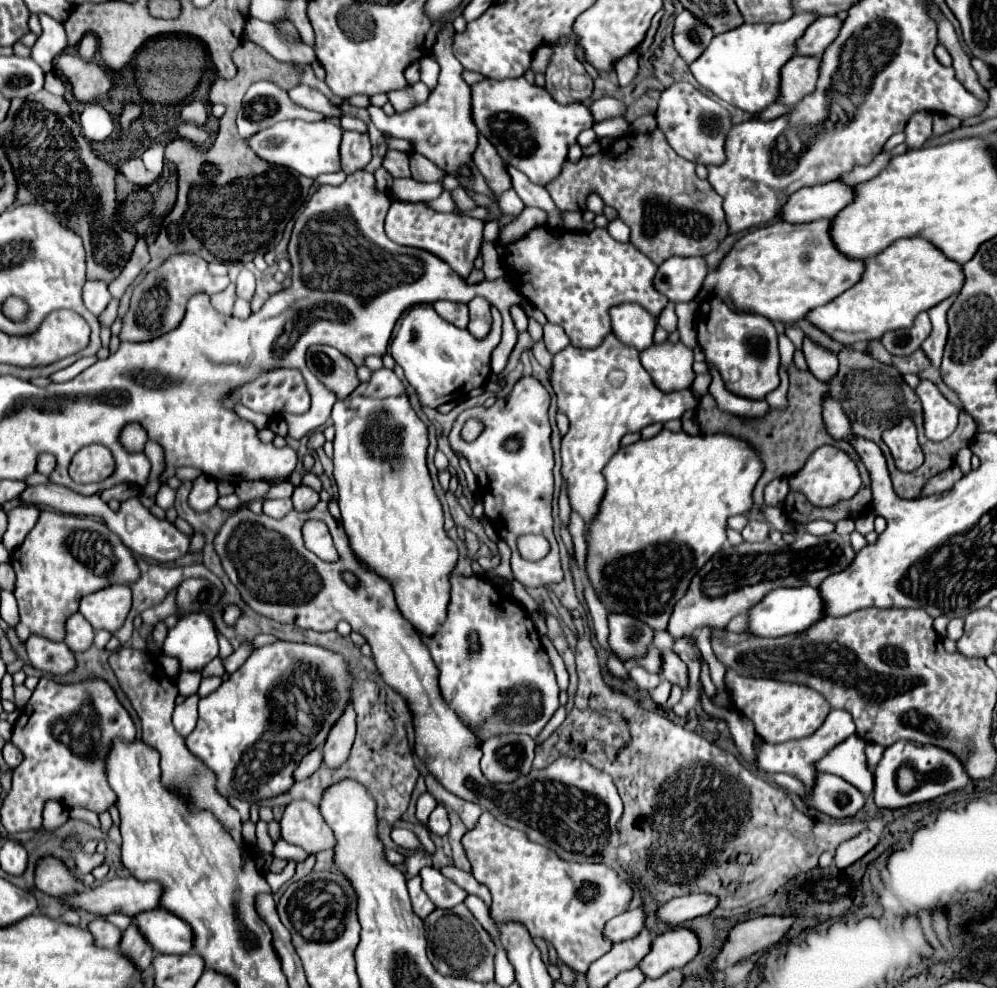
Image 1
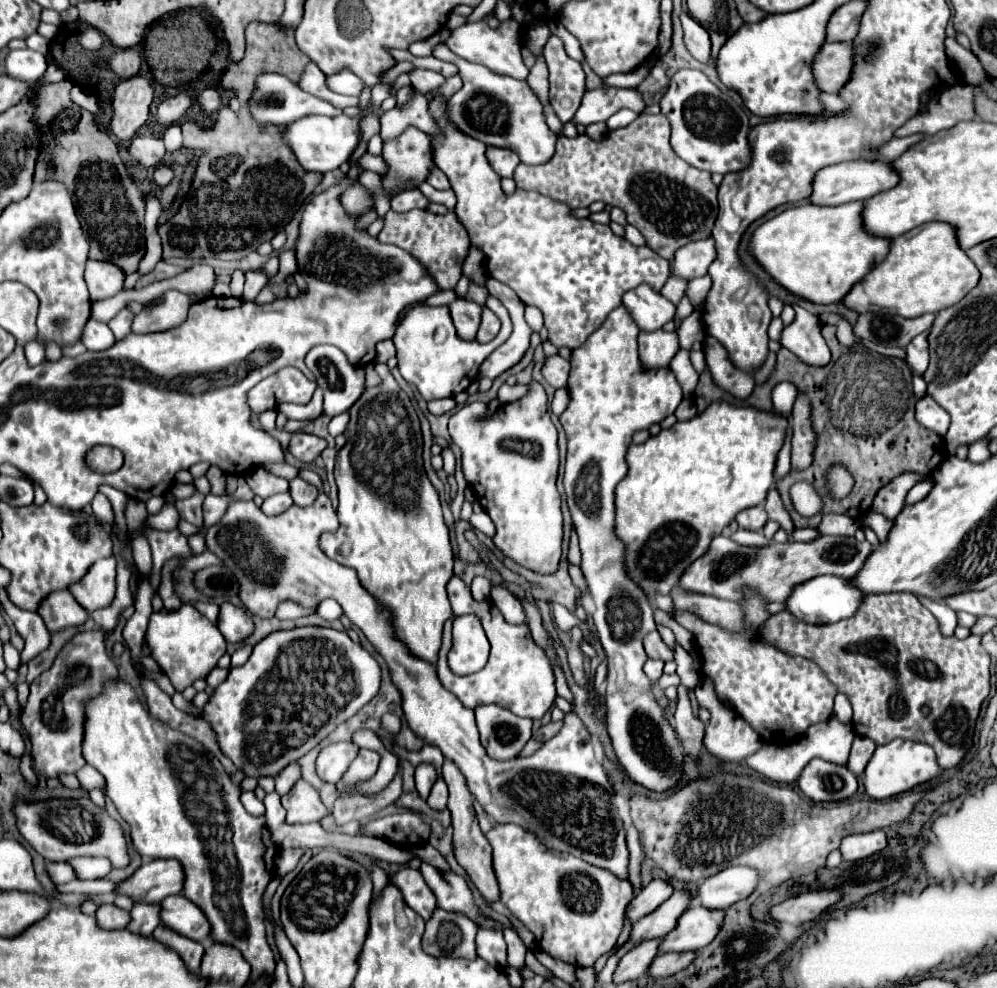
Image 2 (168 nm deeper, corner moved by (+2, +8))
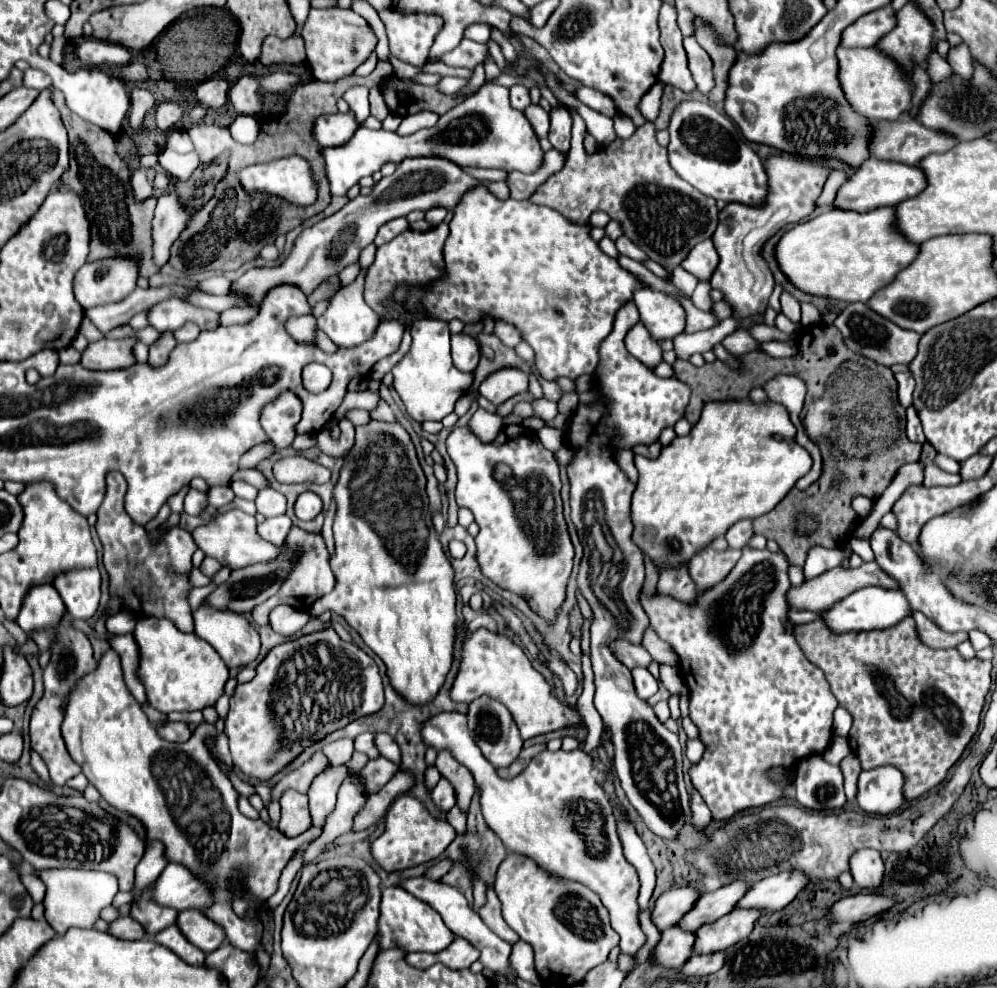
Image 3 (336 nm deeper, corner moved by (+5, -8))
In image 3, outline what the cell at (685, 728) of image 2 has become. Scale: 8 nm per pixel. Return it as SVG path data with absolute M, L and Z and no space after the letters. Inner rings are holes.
M692 790L692 800L690 800L690 808L692 808L692 824L696 830L706 830L708 824L712 822L712 816L710 816L710 810L708 806L698 798L696 790Z

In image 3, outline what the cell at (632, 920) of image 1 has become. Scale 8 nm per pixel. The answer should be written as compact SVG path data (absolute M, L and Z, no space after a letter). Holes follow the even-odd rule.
M672 888L668 892L664 892L658 902L656 908L652 908L652 920L660 930L672 928L674 924L678 924L678 920L682 920L682 916L686 912L690 912L694 900L698 900L698 896L702 896L700 890L696 888Z

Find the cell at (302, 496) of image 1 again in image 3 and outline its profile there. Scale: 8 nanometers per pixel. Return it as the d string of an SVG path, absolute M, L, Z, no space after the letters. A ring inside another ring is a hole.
M304 492L298 496L294 512L300 520L314 520L322 512L322 498L314 492Z

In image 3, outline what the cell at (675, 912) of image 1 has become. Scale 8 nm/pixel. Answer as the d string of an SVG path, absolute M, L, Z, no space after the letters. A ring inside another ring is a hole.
M786 870L776 876L754 882L736 908L766 908L772 912L782 910L808 884L810 884L810 878L802 870Z

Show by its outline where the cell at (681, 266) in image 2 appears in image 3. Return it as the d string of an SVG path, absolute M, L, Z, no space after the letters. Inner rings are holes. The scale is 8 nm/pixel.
M712 238L710 240L704 240L702 244L696 244L690 254L686 256L686 260L682 262L682 266L696 274L700 280L710 280L712 272L716 270L718 266L718 252L714 248L714 242Z

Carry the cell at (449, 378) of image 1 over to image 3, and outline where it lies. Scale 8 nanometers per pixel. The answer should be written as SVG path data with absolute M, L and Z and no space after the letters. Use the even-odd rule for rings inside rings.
M414 320L412 328L412 346L410 352L394 366L394 388L402 398L406 412L412 420L436 420L440 422L454 410L456 400L466 394L472 384L472 374L460 372L454 368L450 358L450 330L442 320Z

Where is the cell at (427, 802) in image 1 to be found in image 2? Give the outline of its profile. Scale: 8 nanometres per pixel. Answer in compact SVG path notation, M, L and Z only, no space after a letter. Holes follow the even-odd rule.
M429 764L417 766L417 770L415 770L415 786L417 786L417 792L419 792L419 796L423 800L427 800L435 780L437 780L437 774L435 774L433 766L429 766Z

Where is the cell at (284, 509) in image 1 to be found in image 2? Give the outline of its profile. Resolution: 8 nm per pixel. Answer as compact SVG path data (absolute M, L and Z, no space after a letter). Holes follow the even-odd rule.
M283 492L283 494L273 494L273 496L265 498L263 504L261 504L261 510L263 510L265 514L269 514L269 516L277 516L277 514L285 512L291 504L293 504L291 496L289 496L287 492Z

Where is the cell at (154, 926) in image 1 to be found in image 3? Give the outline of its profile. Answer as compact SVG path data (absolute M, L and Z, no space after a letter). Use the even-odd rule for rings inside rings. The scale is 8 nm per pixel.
M194 908L182 910L178 914L176 924L184 932L184 936L204 952L212 952L220 948L222 942L226 940L222 926L212 922L202 910L194 910Z

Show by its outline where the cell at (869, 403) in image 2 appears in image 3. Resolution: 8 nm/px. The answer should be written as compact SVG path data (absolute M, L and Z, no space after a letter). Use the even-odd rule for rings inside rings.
M810 326L796 338L796 342L798 352L790 358L776 360L764 352L742 354L738 356L738 362L742 364L740 370L732 370L722 360L700 368L680 358L672 364L674 376L692 388L690 404L684 416L690 424L698 422L706 402L748 398L748 392L754 386L762 386L776 374L794 374L806 382L808 394L804 406L804 426L810 440L818 444L822 458L826 460L824 474L806 490L790 490L774 510L754 518L754 534L776 540L782 552L808 552L812 546L836 548L840 542L848 540L858 518L858 514L850 508L852 498L862 494L870 500L878 500L896 470L920 458L920 444L906 438L906 410L896 398L896 380L890 368L850 352L850 348L844 346L842 334L836 326ZM800 514L818 520L818 528L812 534L798 534L796 522Z

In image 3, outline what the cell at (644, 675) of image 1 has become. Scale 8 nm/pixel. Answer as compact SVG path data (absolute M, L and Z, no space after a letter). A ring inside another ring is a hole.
M634 668L634 670L632 670L632 678L634 678L636 694L638 694L642 700L648 700L650 696L656 694L656 690L658 690L658 680L656 680L646 668Z

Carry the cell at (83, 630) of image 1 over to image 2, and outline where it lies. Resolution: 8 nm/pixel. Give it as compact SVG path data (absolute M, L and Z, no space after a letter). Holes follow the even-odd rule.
M69 590L51 592L43 600L43 604L37 612L41 614L41 618L45 620L45 624L51 632L59 632L59 630L65 630L71 626L81 626L89 618L89 612L85 608L81 608L81 604L77 604L77 600L73 598L73 594Z

